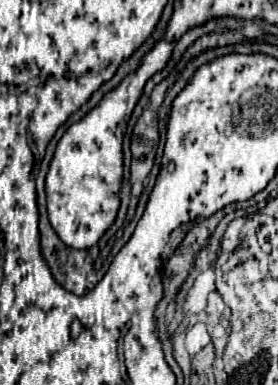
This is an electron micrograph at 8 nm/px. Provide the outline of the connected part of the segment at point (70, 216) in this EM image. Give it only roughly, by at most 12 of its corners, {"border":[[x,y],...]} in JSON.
{"border":[[158,42],[58,142],[50,224],[88,250],[114,224],[124,120],[174,46]]}

